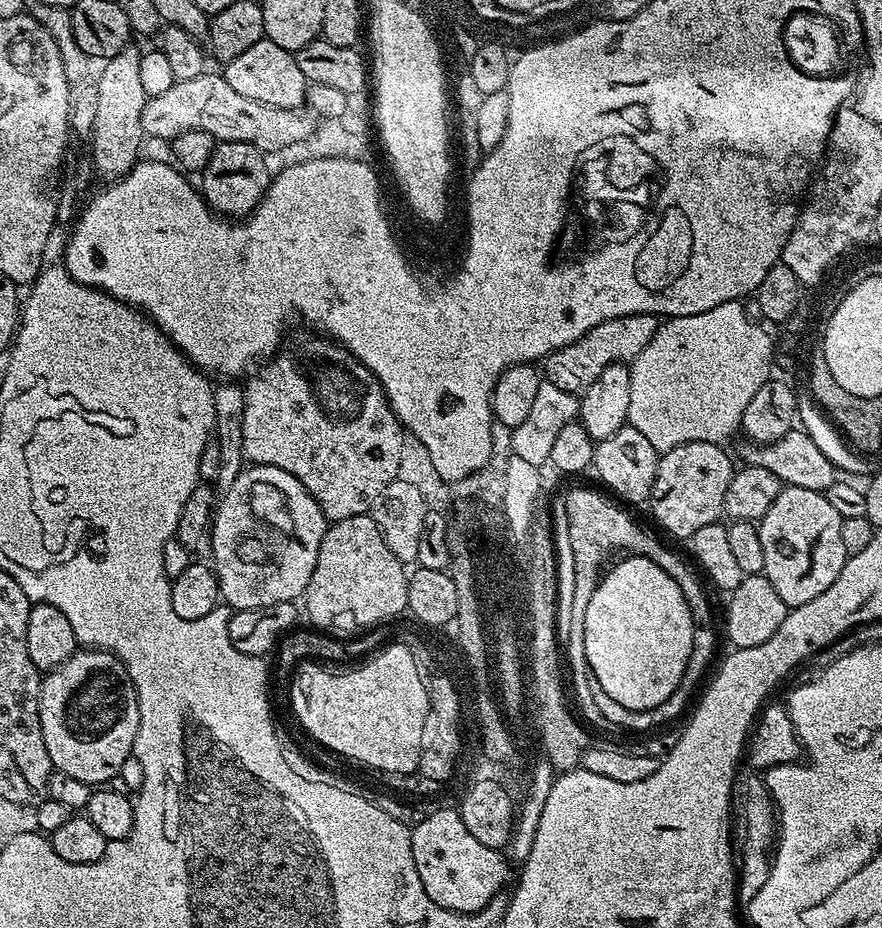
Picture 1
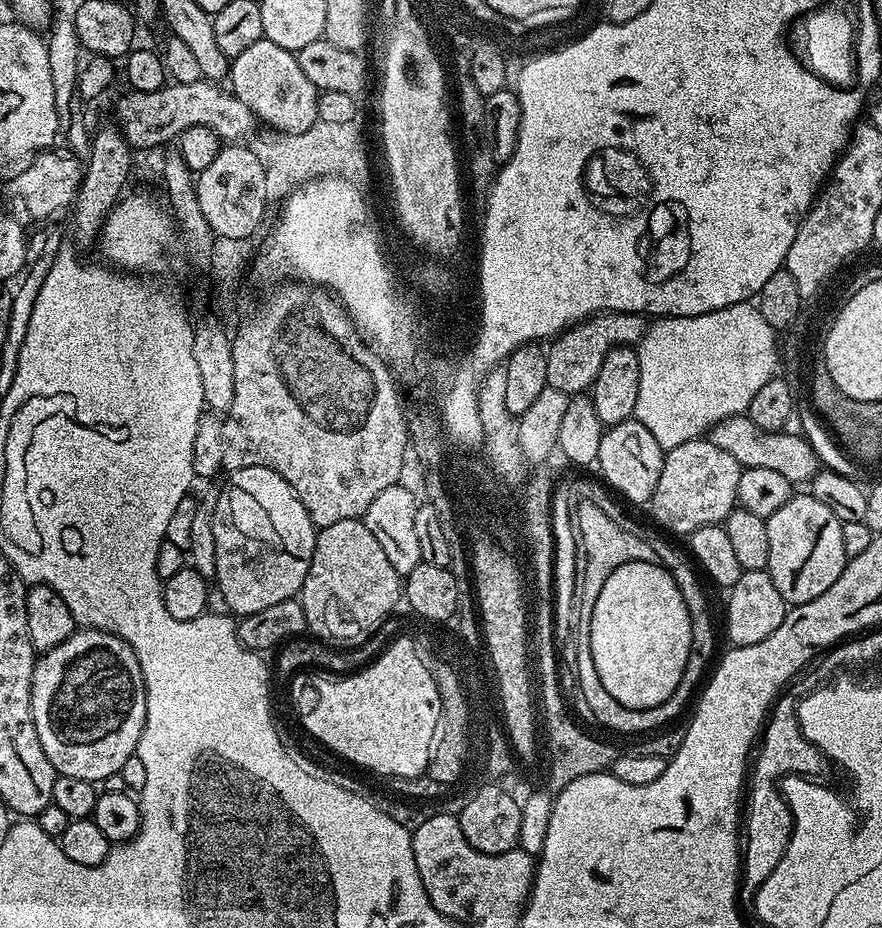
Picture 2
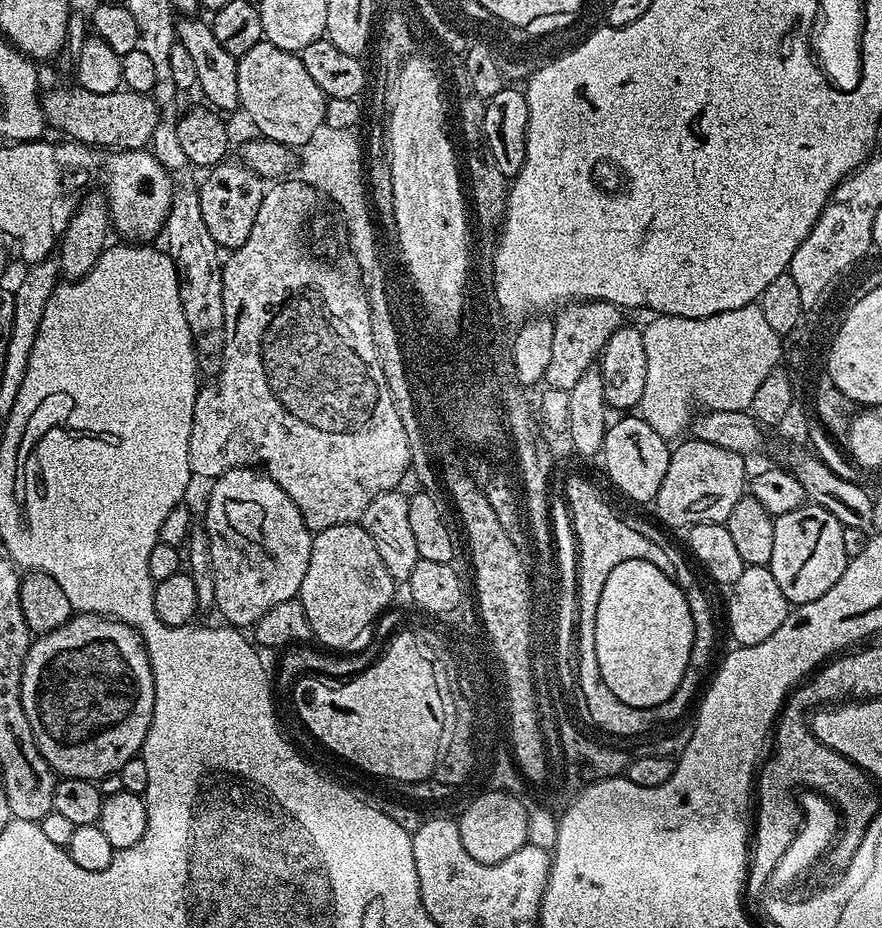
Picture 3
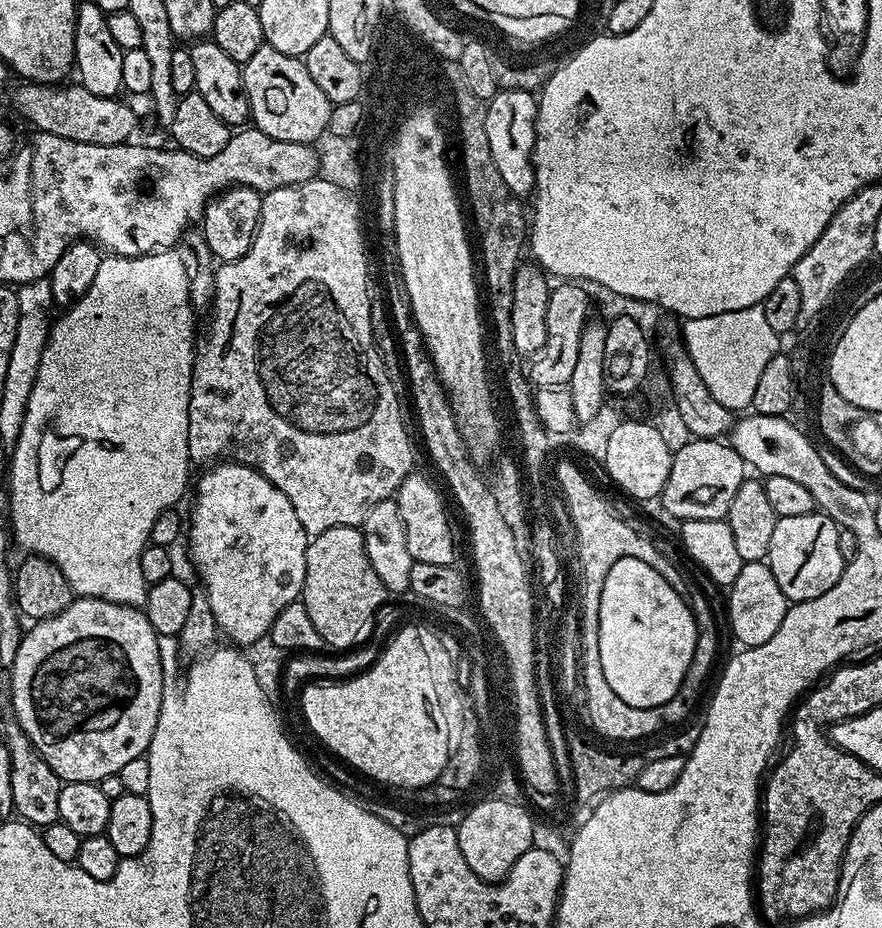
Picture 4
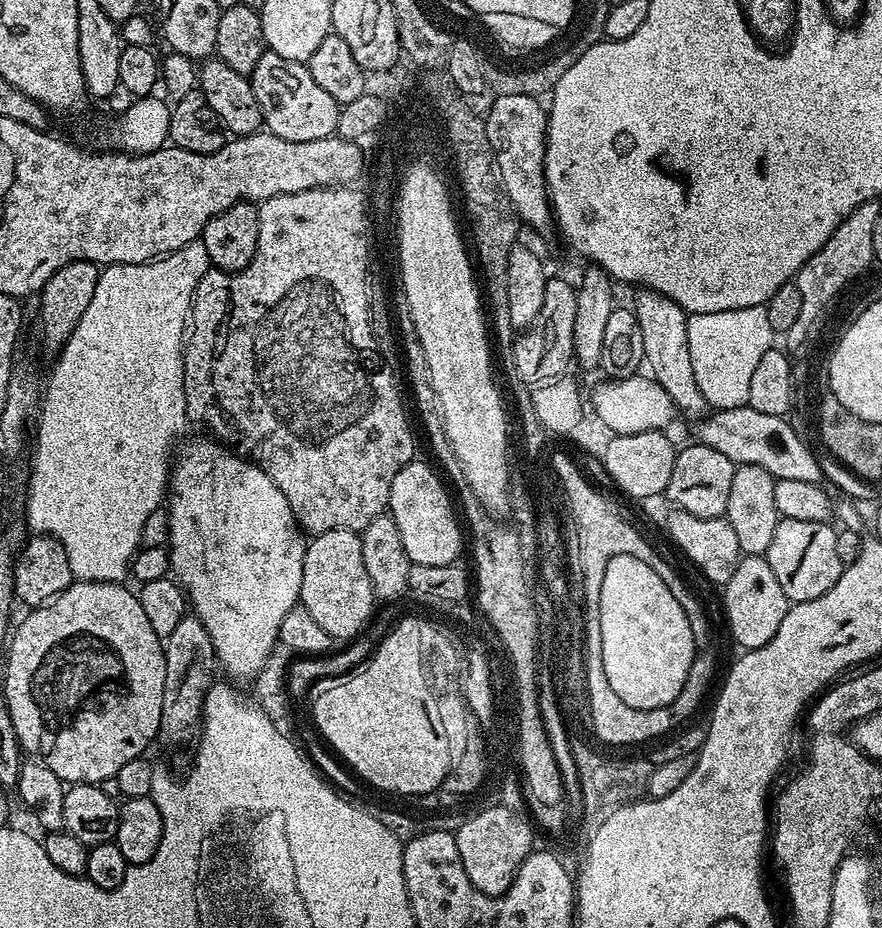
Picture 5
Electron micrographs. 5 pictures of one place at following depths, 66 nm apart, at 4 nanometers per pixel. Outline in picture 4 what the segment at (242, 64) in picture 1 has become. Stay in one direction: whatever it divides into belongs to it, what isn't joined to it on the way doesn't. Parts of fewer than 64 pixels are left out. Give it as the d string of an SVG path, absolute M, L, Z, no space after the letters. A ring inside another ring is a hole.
M266 42L254 50L254 55L242 65L242 71L252 111L250 120L262 134L270 134L270 138L282 142L315 145L316 139L327 133L332 104L314 83L314 78L310 78L310 70L306 70L301 57L282 54L282 50L274 50Z

